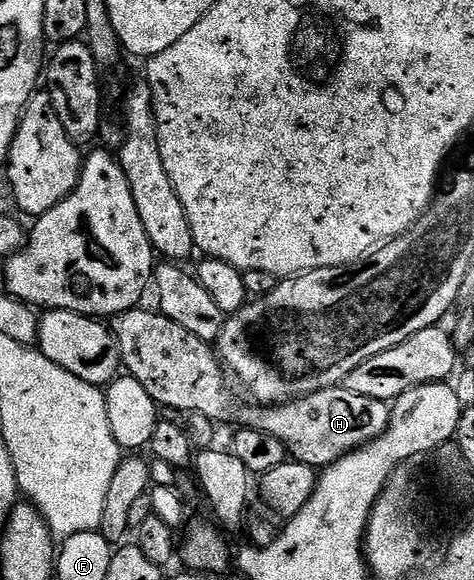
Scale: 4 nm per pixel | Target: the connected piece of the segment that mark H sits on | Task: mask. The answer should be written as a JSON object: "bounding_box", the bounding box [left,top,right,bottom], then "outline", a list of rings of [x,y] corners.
{"bounding_box":[239,388,390,468],"outline":[[[344,388],[321,390],[303,398],[294,398],[291,402],[253,405],[239,412],[241,425],[276,436],[293,461],[315,468],[331,466],[345,454],[367,446],[390,426],[390,406],[387,403],[372,400],[372,396],[356,396],[356,392]]]}

